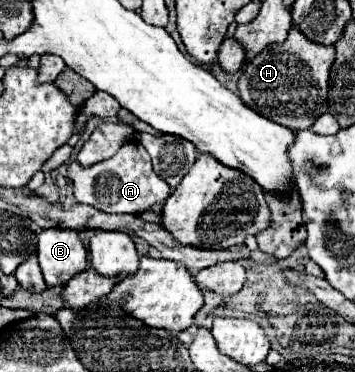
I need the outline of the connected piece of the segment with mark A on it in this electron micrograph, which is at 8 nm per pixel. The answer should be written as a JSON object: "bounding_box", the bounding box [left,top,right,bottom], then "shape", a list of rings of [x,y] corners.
{"bounding_box":[67,141,171,213],"shape":[[[127,141],[111,159],[107,161],[99,161],[99,165],[91,165],[87,169],[83,169],[83,165],[79,165],[77,161],[71,161],[67,167],[67,177],[73,181],[73,195],[79,203],[91,205],[103,213],[143,213],[147,211],[151,205],[155,203],[163,203],[167,199],[167,195],[171,193],[169,185],[159,179],[155,175],[155,171],[151,169],[151,159],[149,153],[143,149],[143,145],[139,145],[137,141]]]}

